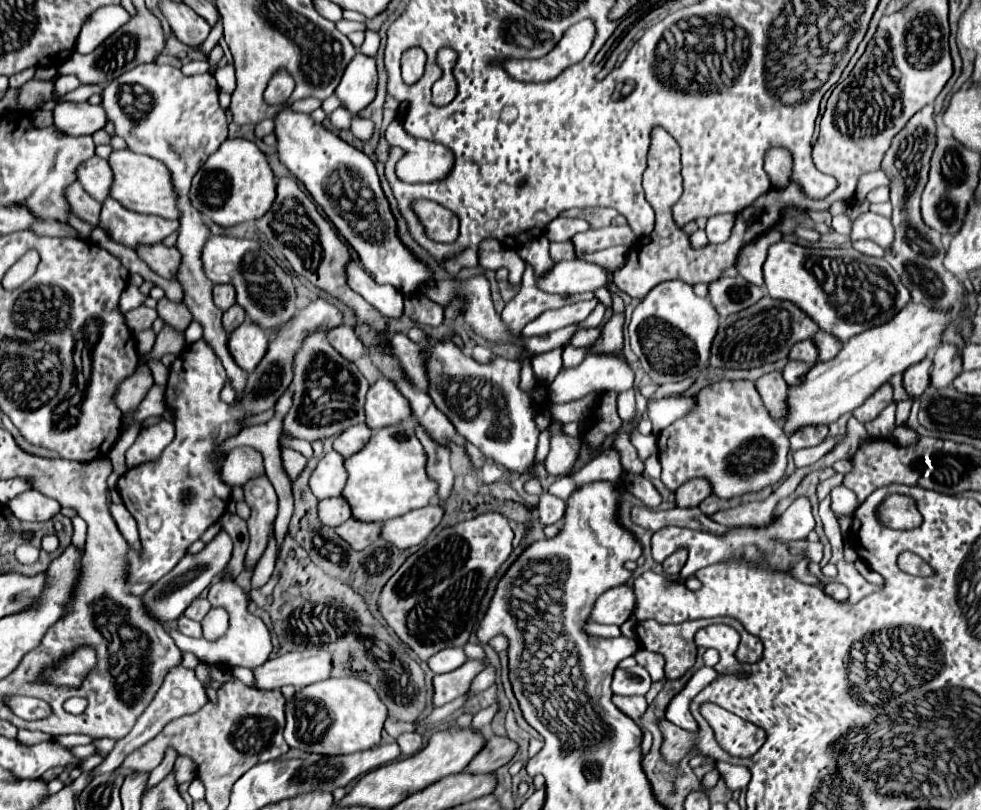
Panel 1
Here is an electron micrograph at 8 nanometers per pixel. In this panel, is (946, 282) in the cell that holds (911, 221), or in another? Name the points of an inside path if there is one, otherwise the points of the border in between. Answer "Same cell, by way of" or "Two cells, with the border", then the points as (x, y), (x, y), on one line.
Same cell, by way of (927, 251)

